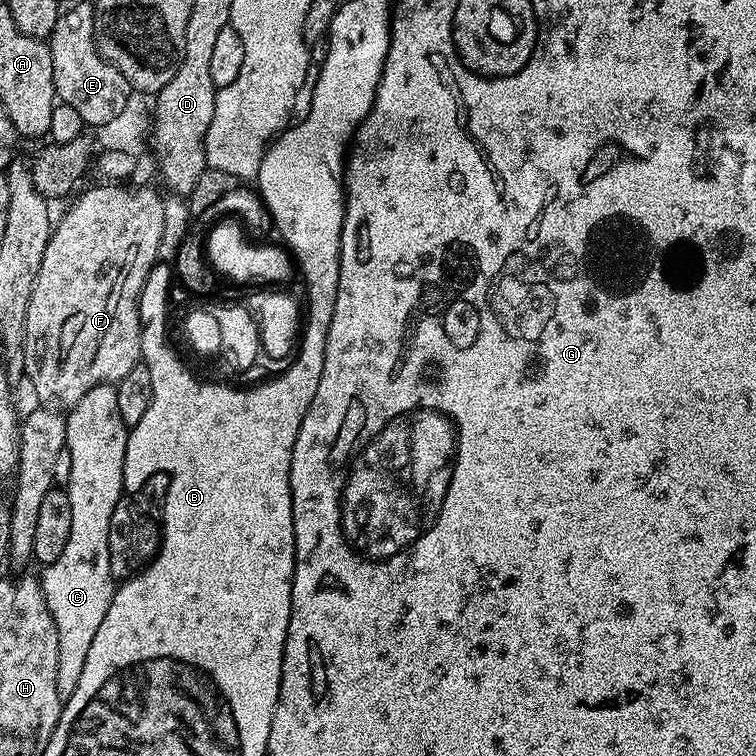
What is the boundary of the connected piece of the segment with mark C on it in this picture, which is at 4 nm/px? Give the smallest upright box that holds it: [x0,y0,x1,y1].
[42,384,130,698]

